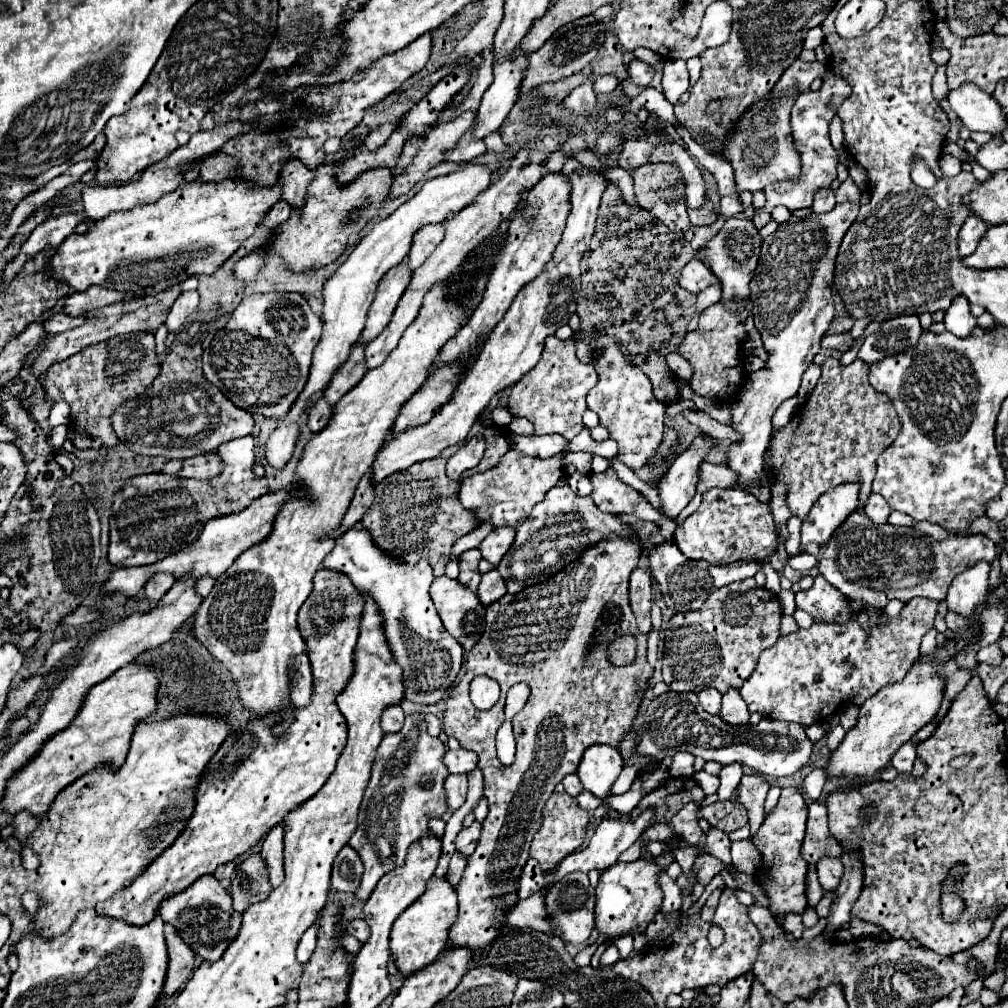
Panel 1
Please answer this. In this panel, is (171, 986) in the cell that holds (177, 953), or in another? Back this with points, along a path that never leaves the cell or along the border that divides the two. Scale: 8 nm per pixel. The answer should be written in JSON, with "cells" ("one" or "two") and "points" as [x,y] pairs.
{"cells":"one","points":[[172,970]]}

